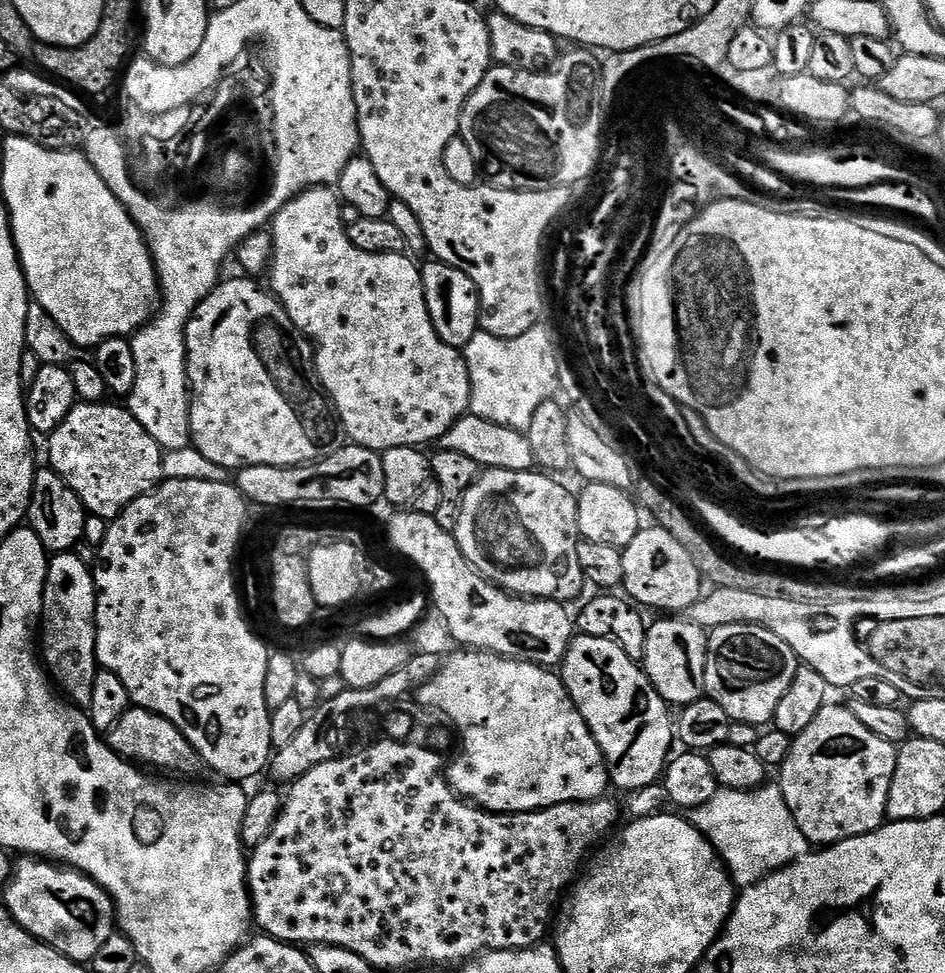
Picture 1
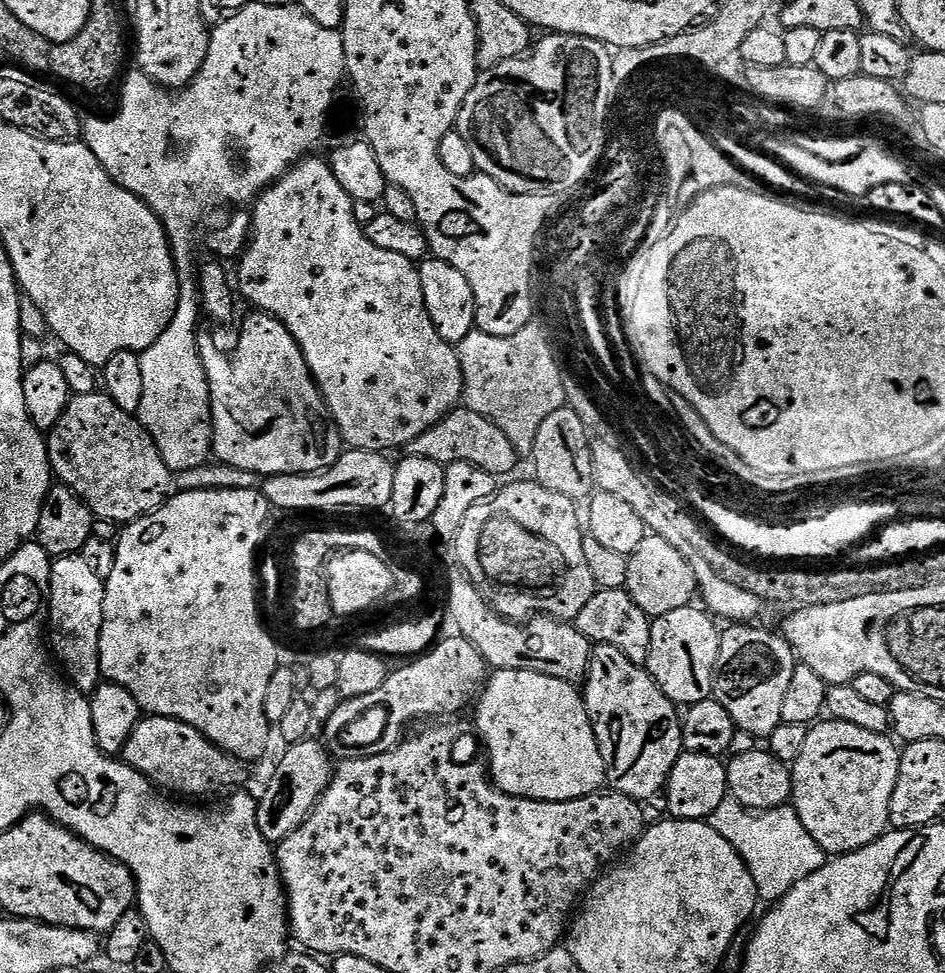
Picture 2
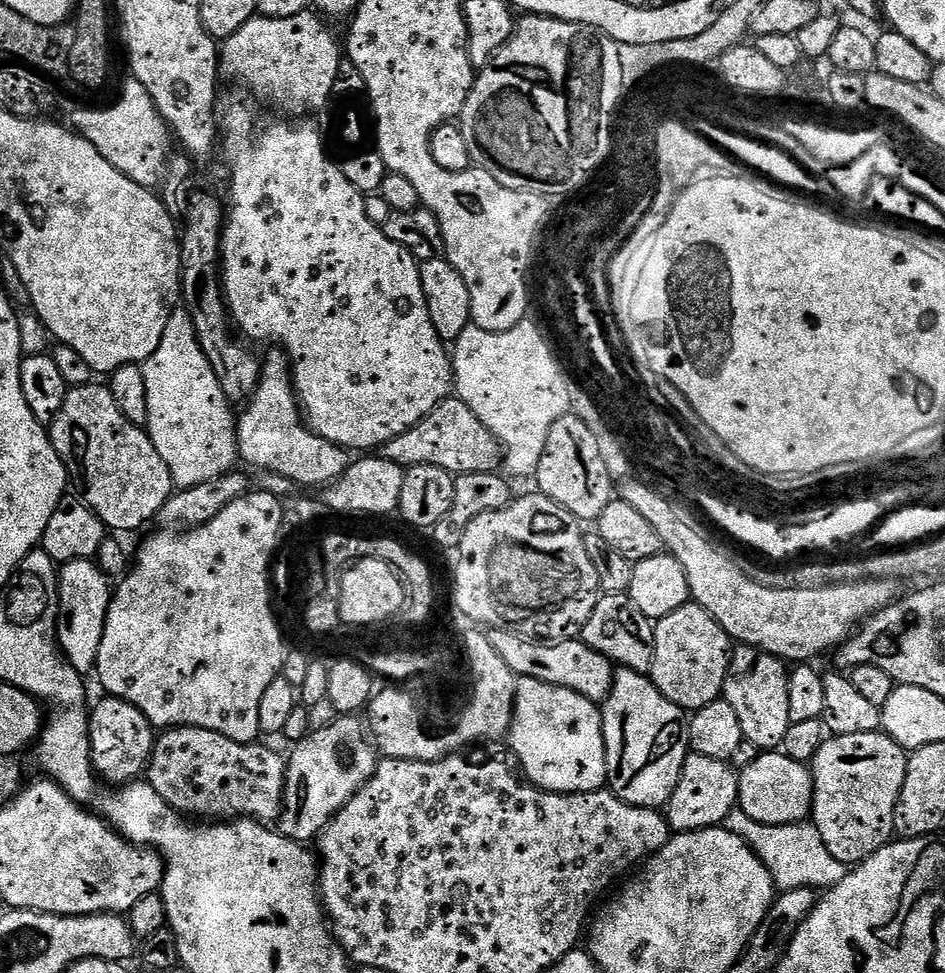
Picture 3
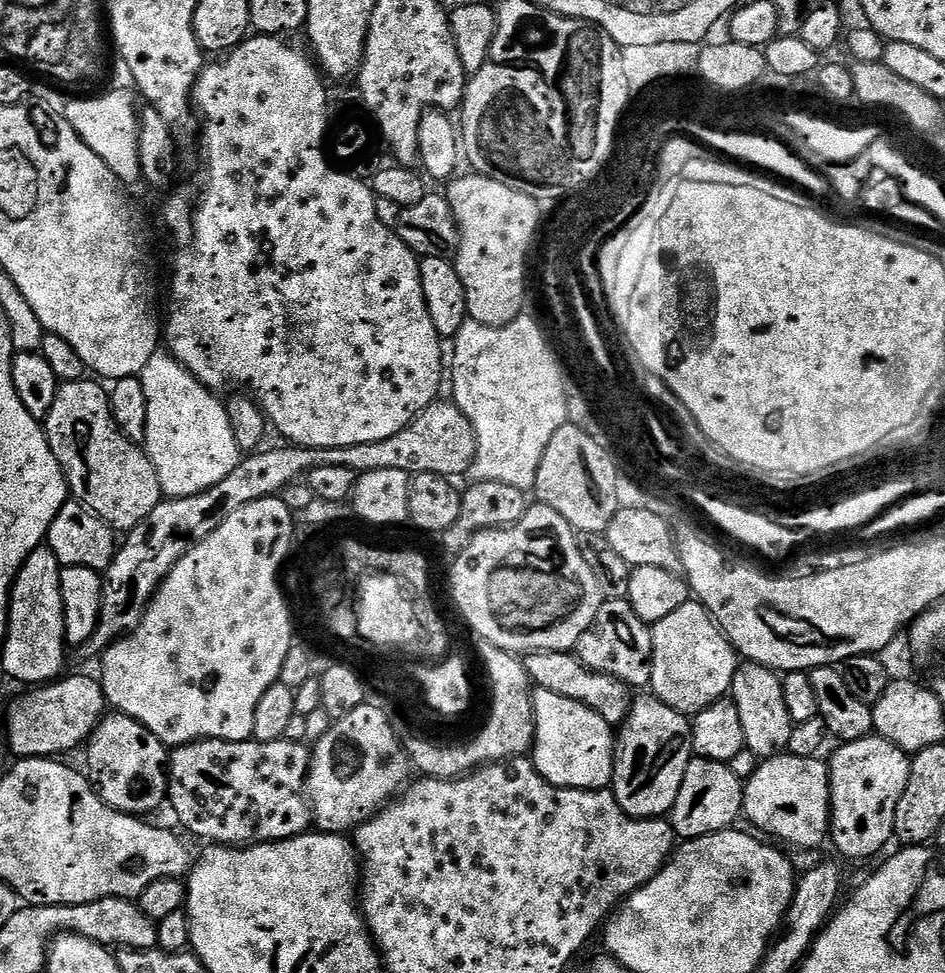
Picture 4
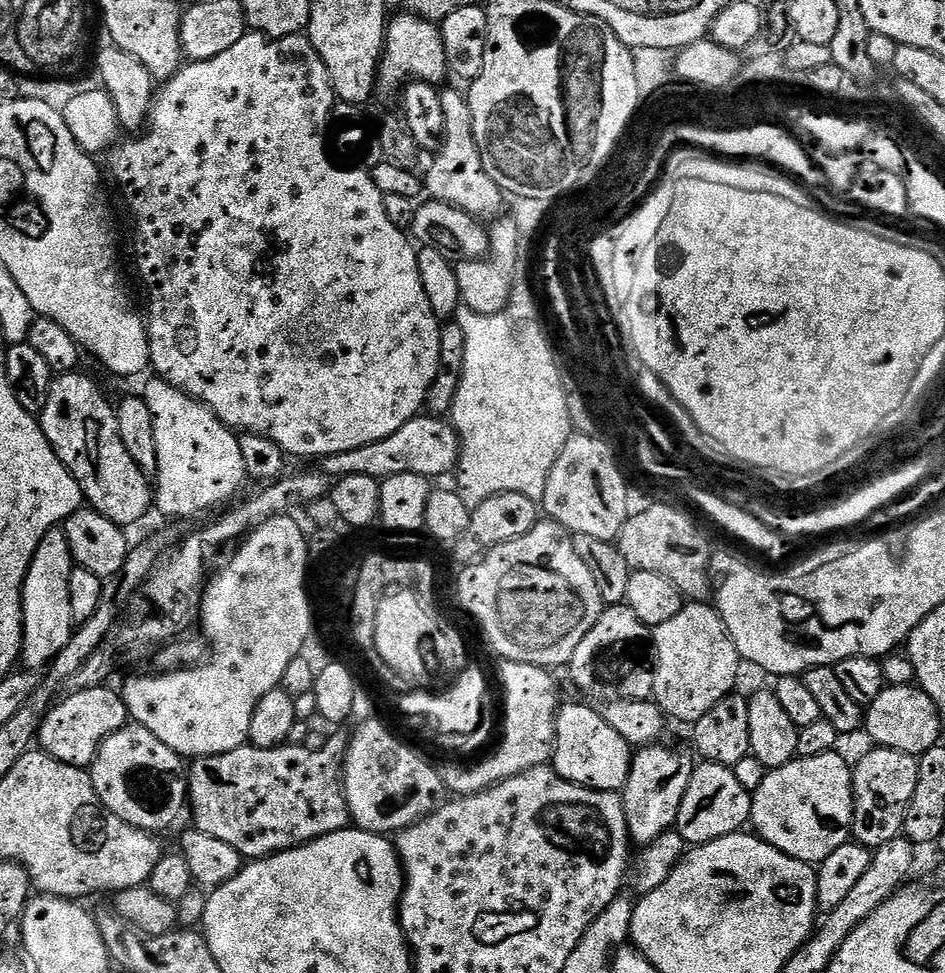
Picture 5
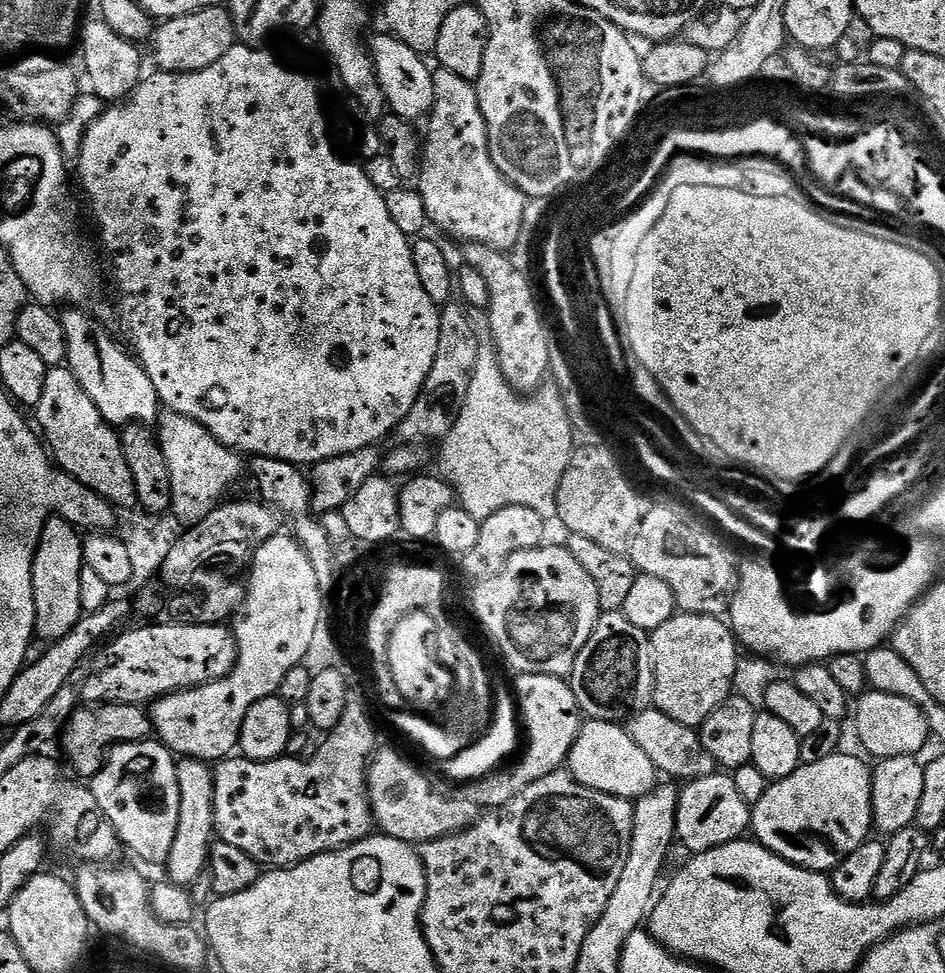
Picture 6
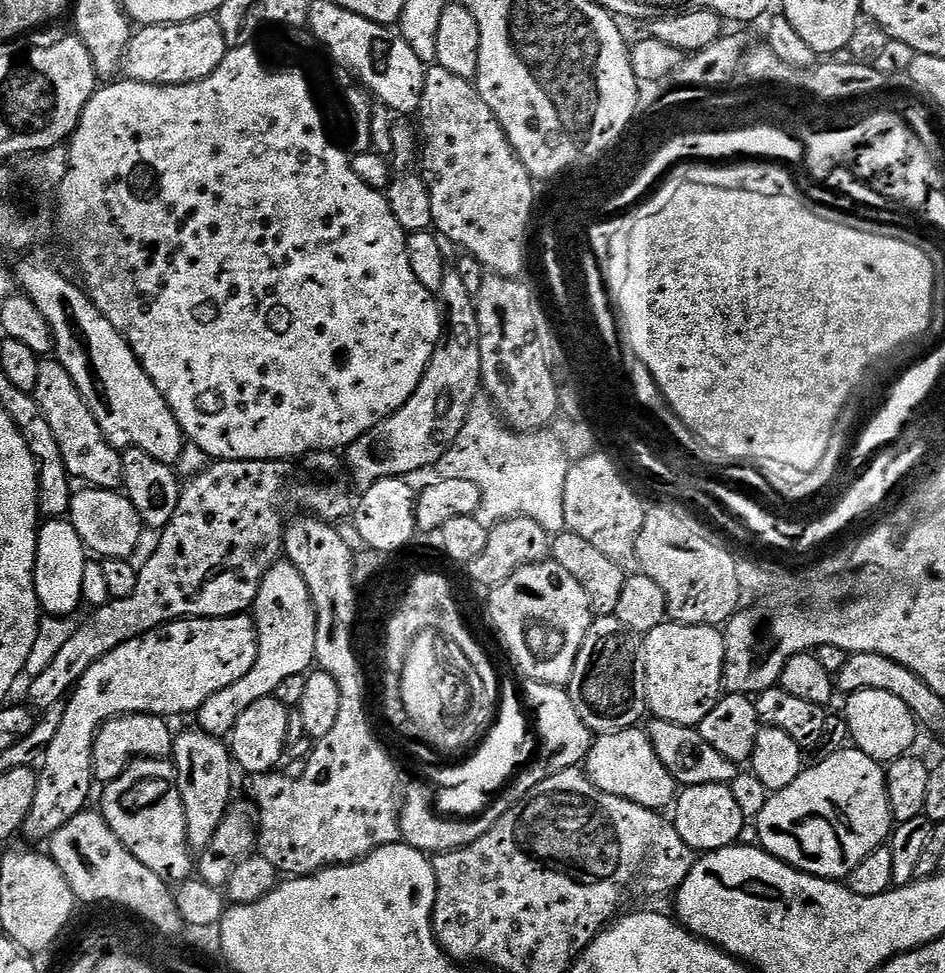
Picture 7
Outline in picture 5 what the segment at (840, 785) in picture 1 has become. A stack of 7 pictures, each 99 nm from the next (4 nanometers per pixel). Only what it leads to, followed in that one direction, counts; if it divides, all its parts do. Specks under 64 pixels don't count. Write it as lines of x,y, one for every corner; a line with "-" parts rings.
879,746
871,749
852,768
851,839
869,850
897,839
904,826
904,809
914,794
918,780
917,757

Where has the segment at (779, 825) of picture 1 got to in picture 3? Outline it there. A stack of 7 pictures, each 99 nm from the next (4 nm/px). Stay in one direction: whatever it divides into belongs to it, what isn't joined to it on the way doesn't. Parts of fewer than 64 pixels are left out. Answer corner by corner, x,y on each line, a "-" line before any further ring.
734,810
724,819
723,827
738,834
756,851
756,857
767,866
780,892
789,892
795,888
827,890
842,882
842,878
850,871
849,865
838,862
830,850
826,850
826,842
822,842
822,834
818,834
815,824
801,822
798,824
763,824
754,822
750,814

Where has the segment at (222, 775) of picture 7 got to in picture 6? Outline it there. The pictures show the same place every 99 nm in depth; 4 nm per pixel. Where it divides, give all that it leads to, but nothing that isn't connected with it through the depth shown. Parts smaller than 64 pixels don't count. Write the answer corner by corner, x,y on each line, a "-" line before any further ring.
184,758
176,765
178,774
178,830
174,833
174,844
170,846
168,863
166,865
166,878
171,884
177,884
183,888
191,889
192,883
199,876
205,875
210,845
214,840
214,806
212,805
212,768
203,760

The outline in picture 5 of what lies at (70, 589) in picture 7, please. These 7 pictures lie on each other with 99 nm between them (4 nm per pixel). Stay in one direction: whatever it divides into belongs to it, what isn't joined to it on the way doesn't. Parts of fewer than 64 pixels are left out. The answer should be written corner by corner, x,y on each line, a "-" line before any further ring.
53,530
45,534
42,542
38,542
38,550
34,550
34,558
28,567
24,579
24,592
22,593
22,614
24,615
24,633
20,642
20,660
23,667
28,670
40,670
43,664
47,665
70,642
74,625
70,614
70,574
74,561
70,554
70,546
66,542
63,530

